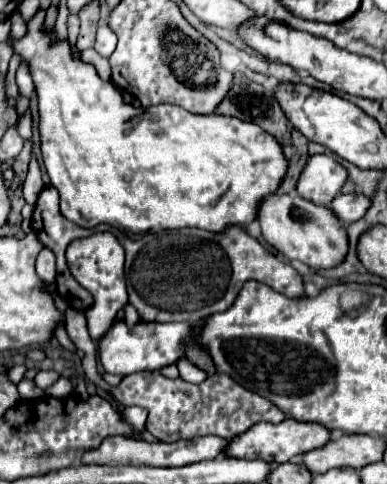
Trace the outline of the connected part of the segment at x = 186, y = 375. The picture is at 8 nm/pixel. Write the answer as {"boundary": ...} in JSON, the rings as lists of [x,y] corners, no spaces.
{"boundary":[[[181,360],[181,364],[177,366],[179,372],[181,372],[181,378],[185,382],[191,382],[191,384],[201,384],[205,378],[207,378],[207,372],[201,370],[199,366],[195,366],[193,362],[189,360]]]}

